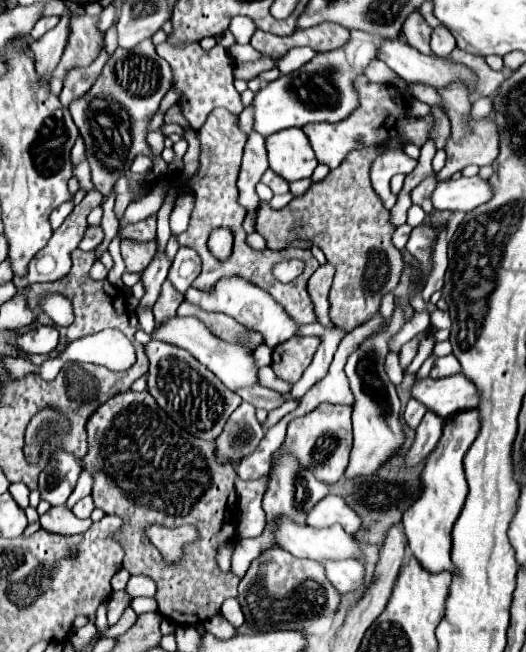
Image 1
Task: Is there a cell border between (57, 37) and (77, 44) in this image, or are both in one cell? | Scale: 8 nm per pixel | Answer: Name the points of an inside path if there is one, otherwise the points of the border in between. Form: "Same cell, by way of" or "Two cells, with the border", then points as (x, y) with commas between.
Two cells, with the border (53, 77), (54, 70), (58, 67), (62, 54), (64, 53), (65, 47), (68, 43), (68, 36), (70, 33), (69, 21), (71, 21), (72, 16)

